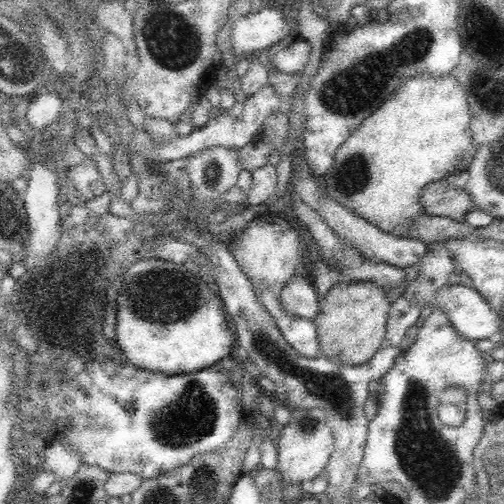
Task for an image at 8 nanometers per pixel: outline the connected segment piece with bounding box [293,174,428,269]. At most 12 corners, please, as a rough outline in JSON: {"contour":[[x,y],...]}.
{"contour":[[300,176],[295,196],[340,240],[376,263],[402,269],[428,246],[382,232]]}

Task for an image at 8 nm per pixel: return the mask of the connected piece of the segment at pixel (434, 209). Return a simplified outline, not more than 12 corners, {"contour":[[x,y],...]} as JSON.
{"contour":[[447,178],[421,193],[430,216],[462,222],[475,209],[466,189]]}

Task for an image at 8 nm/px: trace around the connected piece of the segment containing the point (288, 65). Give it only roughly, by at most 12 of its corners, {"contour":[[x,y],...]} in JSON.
{"contour":[[289,34],[270,46],[279,74],[298,74],[311,46]]}

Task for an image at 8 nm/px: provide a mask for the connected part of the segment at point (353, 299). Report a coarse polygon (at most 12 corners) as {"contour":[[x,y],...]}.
{"contour":[[340,282],[320,298],[321,356],[368,362],[386,336],[384,288]]}

